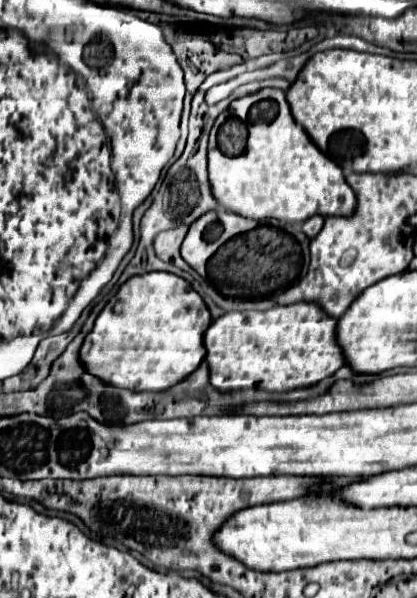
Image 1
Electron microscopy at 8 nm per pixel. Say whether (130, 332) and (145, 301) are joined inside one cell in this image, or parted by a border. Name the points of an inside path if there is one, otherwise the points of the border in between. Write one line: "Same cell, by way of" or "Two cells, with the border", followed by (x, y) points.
Same cell, by way of (129, 314)

